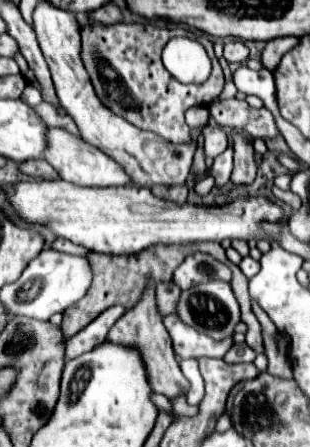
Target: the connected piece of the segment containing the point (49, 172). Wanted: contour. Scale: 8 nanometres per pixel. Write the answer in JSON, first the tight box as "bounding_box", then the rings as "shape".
{"bounding_box":[19,161,59,181],"shape":[[[25,161],[19,165],[19,169],[25,173],[25,175],[31,175],[35,179],[47,179],[47,181],[55,181],[59,179],[59,173],[45,161]]]}

